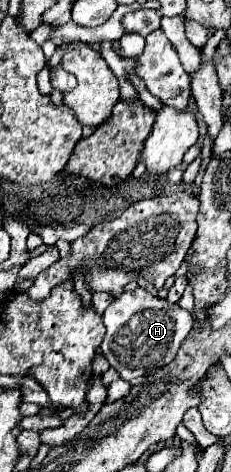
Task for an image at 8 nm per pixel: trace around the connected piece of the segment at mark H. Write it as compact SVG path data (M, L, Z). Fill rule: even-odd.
M137 287L135 291L123 291L121 297L113 299L103 313L103 325L107 327L107 333L101 343L101 351L119 377L131 381L175 359L181 341L191 331L193 317L177 303L163 301L147 289Z

